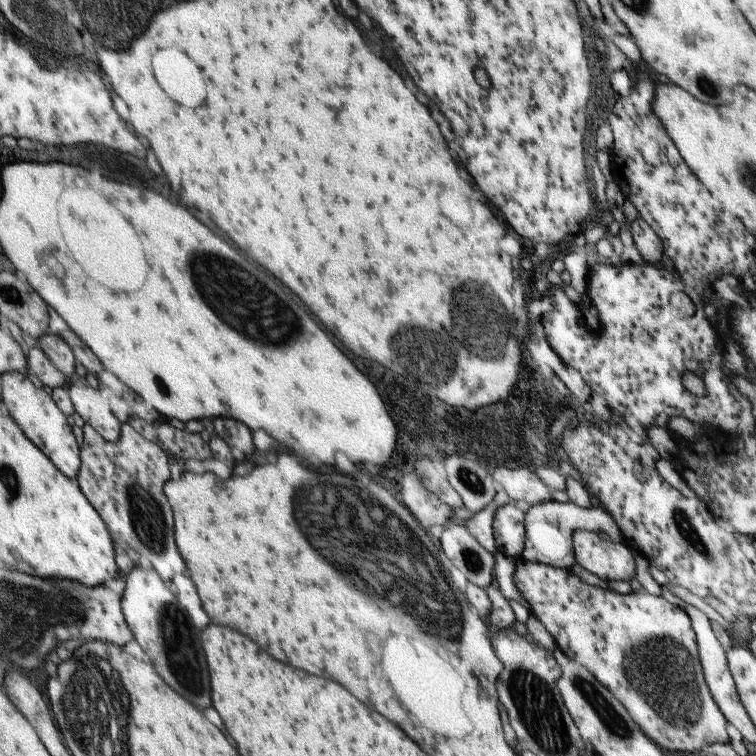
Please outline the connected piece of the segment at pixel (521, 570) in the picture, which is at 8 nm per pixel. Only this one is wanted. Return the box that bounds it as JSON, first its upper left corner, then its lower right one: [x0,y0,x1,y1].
[515,557,728,752]

